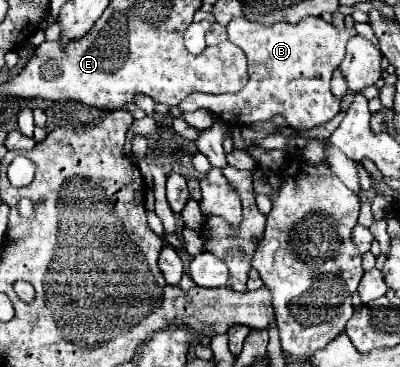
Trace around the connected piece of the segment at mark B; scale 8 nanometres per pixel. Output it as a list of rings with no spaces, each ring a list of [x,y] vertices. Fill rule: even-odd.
[[[241,16],[227,24],[227,36],[229,42],[237,44],[249,60],[249,84],[237,94],[193,92],[179,104],[183,112],[207,108],[225,124],[253,124],[281,114],[293,128],[313,128],[317,124],[325,124],[339,112],[339,100],[331,94],[329,82],[345,56],[347,40],[357,36],[355,28],[337,30],[323,18],[313,16],[295,26],[287,22],[263,26]]]

